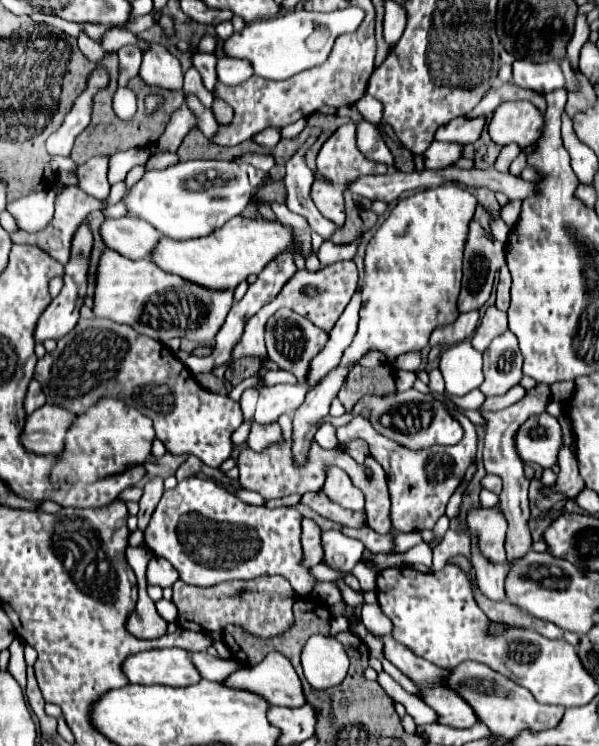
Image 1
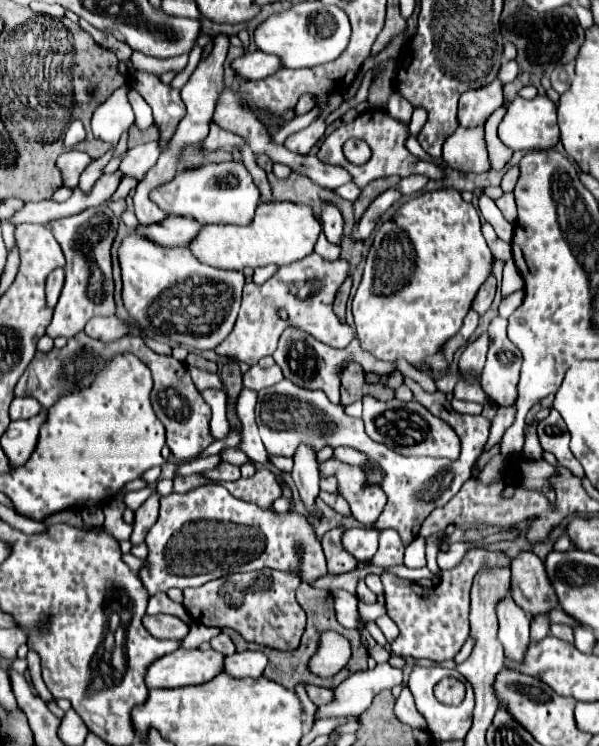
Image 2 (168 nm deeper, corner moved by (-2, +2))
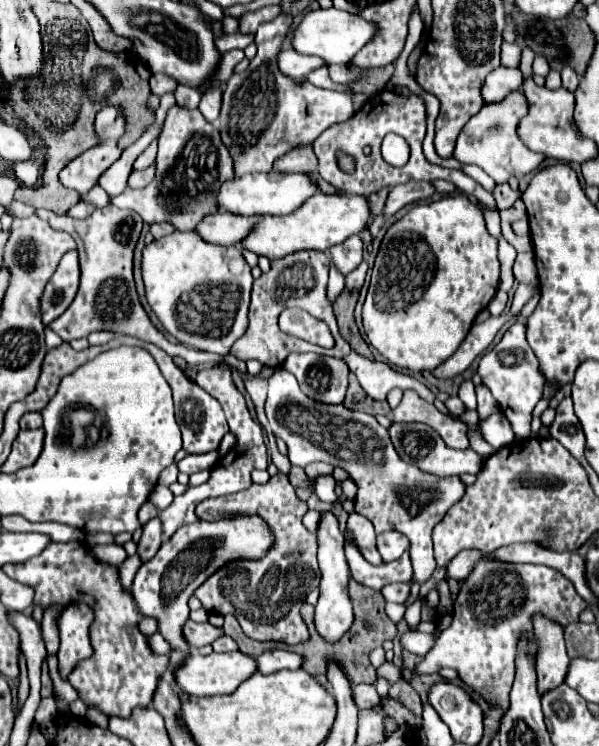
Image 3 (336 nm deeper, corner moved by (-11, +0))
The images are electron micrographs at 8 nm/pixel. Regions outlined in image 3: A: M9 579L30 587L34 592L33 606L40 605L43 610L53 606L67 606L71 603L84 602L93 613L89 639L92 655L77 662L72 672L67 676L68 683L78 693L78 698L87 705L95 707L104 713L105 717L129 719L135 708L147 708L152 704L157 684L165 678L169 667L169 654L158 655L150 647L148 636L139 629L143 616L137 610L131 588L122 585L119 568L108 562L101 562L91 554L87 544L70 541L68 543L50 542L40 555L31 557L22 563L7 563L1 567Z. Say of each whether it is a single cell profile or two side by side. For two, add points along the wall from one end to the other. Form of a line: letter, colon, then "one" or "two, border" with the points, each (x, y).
A: one

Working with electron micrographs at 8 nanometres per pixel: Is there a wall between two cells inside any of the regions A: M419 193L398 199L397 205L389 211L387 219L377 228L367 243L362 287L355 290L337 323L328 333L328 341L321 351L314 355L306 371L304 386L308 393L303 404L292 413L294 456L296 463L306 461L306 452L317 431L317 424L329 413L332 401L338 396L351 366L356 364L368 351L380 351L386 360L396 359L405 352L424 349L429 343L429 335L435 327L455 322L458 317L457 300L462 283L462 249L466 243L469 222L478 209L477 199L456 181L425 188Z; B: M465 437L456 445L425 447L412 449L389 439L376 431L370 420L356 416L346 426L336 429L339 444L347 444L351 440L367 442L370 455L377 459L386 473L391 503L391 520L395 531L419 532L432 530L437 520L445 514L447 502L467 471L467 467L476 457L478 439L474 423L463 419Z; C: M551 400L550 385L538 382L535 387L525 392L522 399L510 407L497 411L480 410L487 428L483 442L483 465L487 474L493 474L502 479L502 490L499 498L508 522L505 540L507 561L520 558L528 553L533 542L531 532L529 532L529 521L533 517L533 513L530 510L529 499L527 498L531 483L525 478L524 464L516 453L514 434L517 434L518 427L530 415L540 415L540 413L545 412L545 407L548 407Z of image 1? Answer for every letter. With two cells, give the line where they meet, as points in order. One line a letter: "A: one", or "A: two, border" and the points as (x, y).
A: two, border (362, 287), (359, 318), (352, 340), (338, 365), (308, 390)
B: one
C: one

